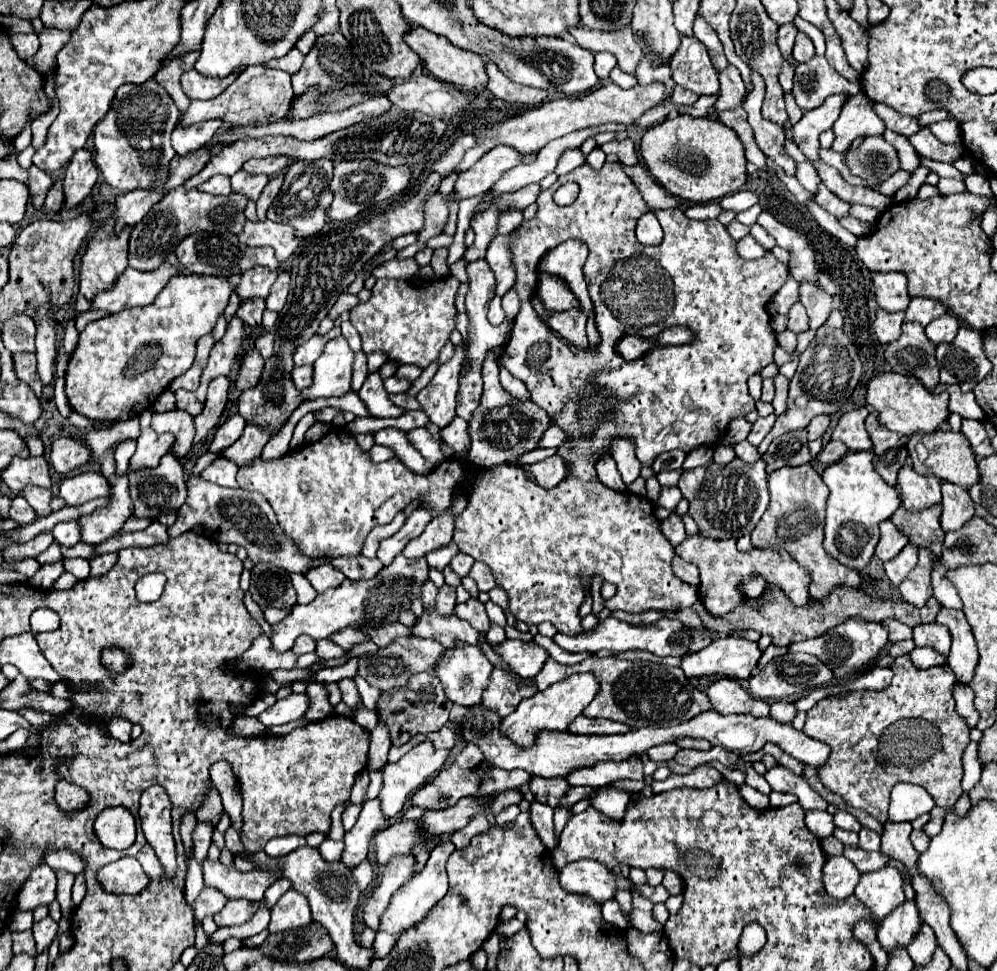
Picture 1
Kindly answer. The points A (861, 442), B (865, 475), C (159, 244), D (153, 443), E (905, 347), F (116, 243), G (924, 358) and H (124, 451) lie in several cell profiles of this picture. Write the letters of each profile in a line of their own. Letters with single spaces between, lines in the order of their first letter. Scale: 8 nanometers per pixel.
A
B
C
D
E G
F
H

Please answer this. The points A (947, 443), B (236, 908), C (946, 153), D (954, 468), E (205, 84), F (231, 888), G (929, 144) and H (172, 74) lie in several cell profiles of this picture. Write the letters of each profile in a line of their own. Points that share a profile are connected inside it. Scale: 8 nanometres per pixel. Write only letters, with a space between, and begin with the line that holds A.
A D
B
C G
E
F
H

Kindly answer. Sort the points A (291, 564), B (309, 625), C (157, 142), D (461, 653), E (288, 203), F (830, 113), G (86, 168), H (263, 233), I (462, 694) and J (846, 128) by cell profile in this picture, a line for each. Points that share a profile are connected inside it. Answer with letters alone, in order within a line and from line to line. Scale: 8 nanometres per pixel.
A
B
C
D I
E
F
G
H
J

